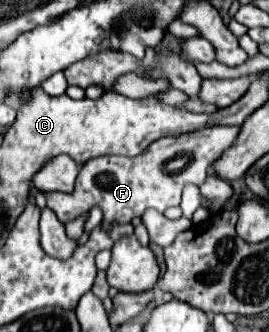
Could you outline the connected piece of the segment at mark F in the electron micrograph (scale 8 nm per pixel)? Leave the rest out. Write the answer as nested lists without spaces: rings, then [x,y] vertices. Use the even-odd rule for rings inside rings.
[[[214,125],[172,139],[162,137],[136,157],[104,155],[90,159],[82,165],[72,193],[46,193],[48,207],[62,223],[66,223],[98,205],[104,213],[104,227],[114,221],[130,223],[134,217],[142,217],[146,209],[156,209],[164,213],[168,207],[180,205],[182,189],[188,183],[200,187],[206,181],[210,165],[218,161],[220,155],[236,141],[238,133],[240,127]]]

